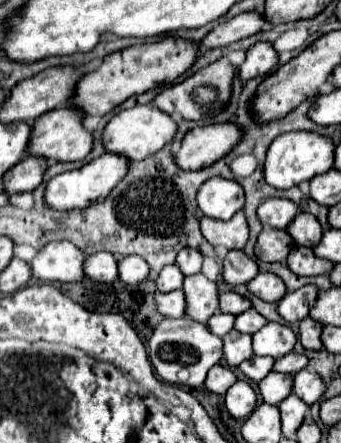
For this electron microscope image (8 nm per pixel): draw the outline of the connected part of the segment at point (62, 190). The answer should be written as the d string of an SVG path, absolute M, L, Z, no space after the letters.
M103 154L97 160L91 160L89 164L71 170L71 172L63 172L53 176L47 186L45 186L45 204L53 210L73 210L73 208L87 208L95 202L101 202L119 182L119 178L123 178L123 174L127 174L127 158L115 158L115 154Z

